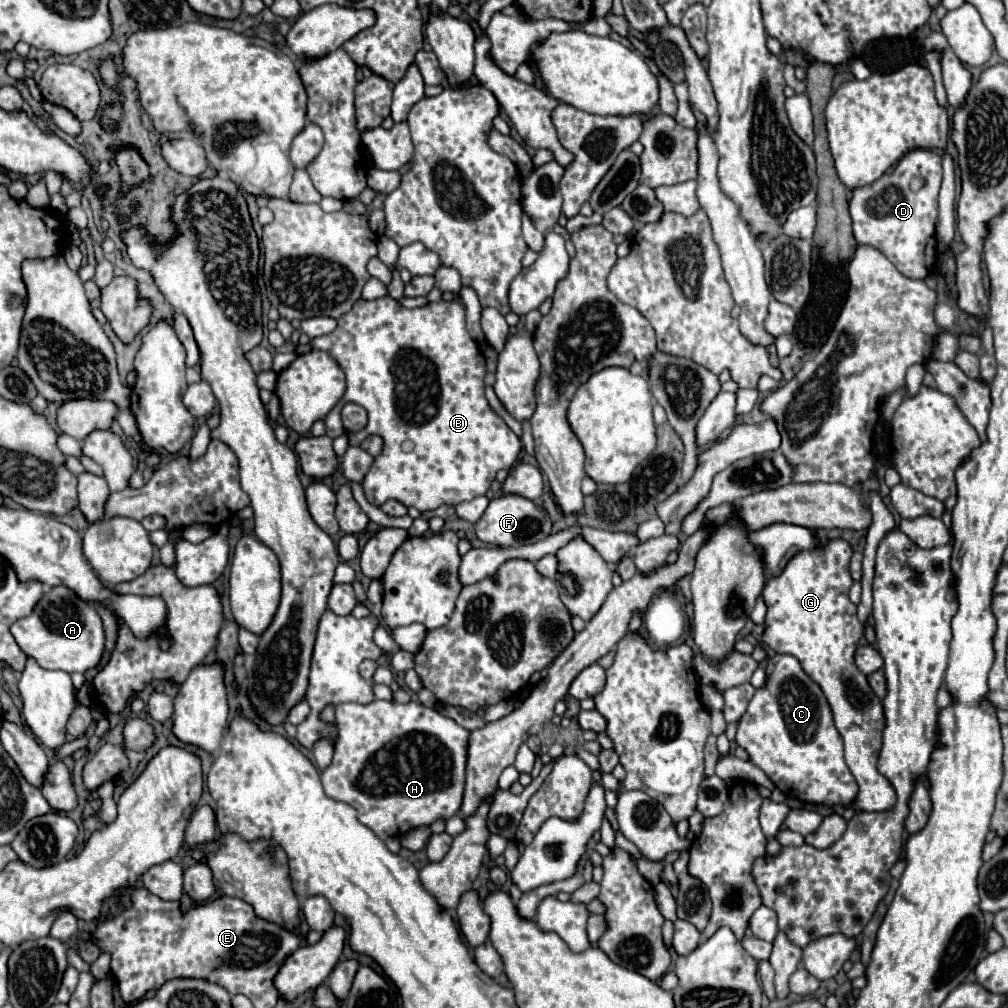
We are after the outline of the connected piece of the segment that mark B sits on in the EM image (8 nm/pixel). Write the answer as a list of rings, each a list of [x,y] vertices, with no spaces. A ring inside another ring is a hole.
[[[383,296],[383,298],[375,298],[375,300],[357,300],[351,308],[351,312],[347,312],[347,316],[341,316],[337,320],[337,328],[327,334],[327,336],[319,336],[319,338],[313,338],[311,340],[311,348],[319,348],[319,350],[325,350],[329,352],[337,362],[339,366],[343,368],[345,376],[347,376],[347,392],[345,396],[337,402],[337,406],[327,414],[325,418],[325,428],[327,428],[327,436],[329,438],[337,438],[341,434],[347,434],[349,438],[349,446],[361,446],[361,442],[371,436],[371,434],[377,434],[383,438],[385,446],[383,446],[383,452],[375,458],[369,474],[365,476],[363,480],[363,492],[365,492],[365,498],[369,504],[373,506],[383,506],[387,500],[395,498],[399,502],[403,502],[405,506],[415,506],[417,510],[425,512],[425,510],[435,510],[439,508],[441,504],[459,504],[459,502],[465,502],[465,500],[473,500],[481,494],[485,494],[491,486],[491,482],[495,480],[495,474],[501,470],[501,468],[511,468],[515,462],[517,462],[517,456],[519,456],[519,450],[521,450],[521,438],[503,422],[501,416],[497,416],[487,398],[485,398],[485,384],[483,384],[483,370],[485,370],[485,358],[483,354],[479,352],[475,340],[469,336],[467,328],[465,328],[465,306],[459,302],[437,302],[437,304],[427,304],[423,308],[405,308],[399,300],[391,298],[391,296]],[[347,402],[355,402],[359,406],[363,406],[369,414],[369,422],[363,430],[359,432],[347,432],[341,424],[341,408],[347,404]]]

